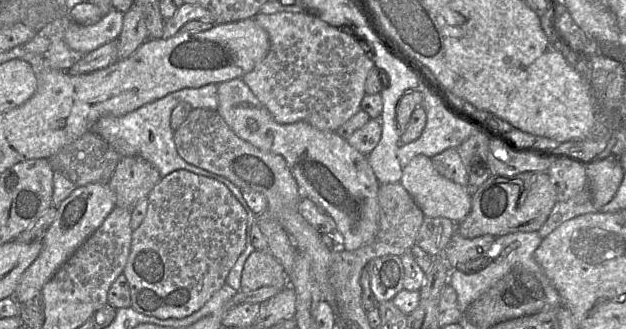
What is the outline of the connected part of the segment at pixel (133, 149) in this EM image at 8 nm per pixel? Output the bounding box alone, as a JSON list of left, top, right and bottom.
[94,84,257,291]

